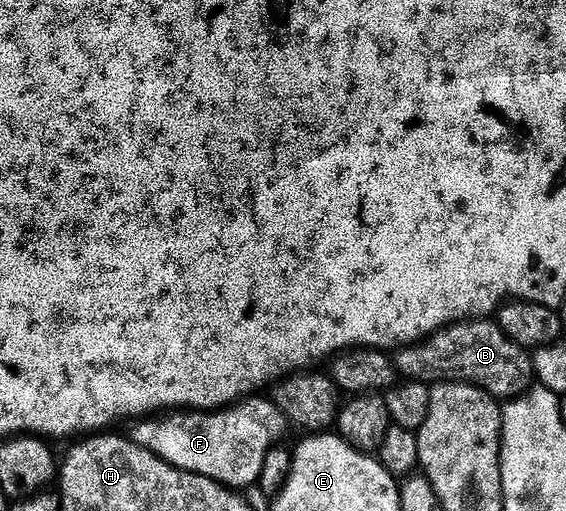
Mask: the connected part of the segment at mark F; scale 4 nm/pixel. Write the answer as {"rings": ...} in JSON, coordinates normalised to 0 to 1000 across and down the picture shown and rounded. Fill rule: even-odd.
{"rings":[[[445,773],[406,796],[378,804],[357,800],[302,804],[293,812],[267,812],[258,820],[240,822],[237,828],[240,828],[239,841],[230,841],[228,853],[249,875],[256,875],[256,883],[270,883],[270,890],[292,898],[292,906],[320,922],[362,930],[417,961],[429,961],[435,949],[436,957],[459,939],[470,892],[495,861],[491,859],[493,845],[498,843],[500,832],[504,834],[504,818],[484,783],[472,779],[470,785],[465,773]]]}

